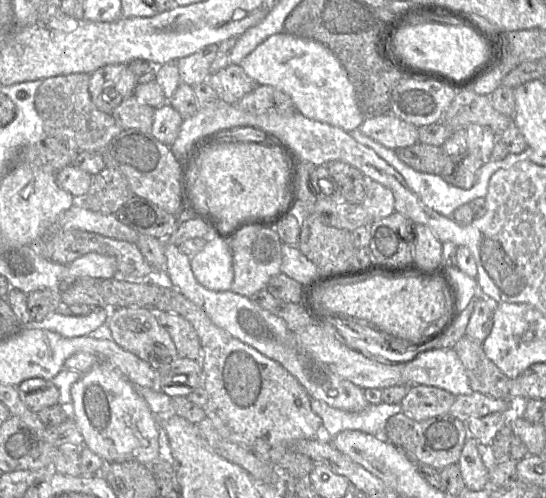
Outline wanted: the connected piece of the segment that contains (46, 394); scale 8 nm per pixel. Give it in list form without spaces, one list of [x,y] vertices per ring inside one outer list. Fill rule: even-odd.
[[[35,377],[16,388],[23,403],[34,412],[58,404],[60,391],[51,380]]]

